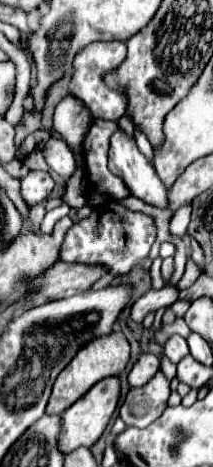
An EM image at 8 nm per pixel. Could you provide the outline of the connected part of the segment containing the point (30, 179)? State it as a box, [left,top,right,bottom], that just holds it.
[20,171,54,209]

